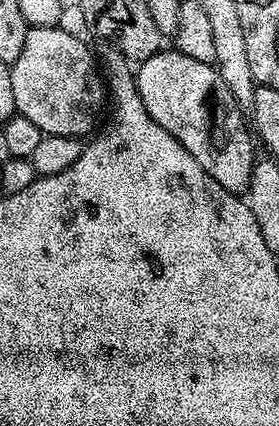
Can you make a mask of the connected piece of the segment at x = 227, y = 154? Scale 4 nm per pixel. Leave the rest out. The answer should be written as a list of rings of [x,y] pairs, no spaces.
[[[161,50],[142,61],[135,72],[135,85],[141,102],[145,102],[145,110],[149,110],[149,118],[169,130],[201,162],[201,170],[209,178],[217,178],[225,190],[246,193],[257,159],[257,144],[249,131],[245,112],[235,104],[215,64],[197,62],[197,58],[189,58],[178,50],[167,51]]]

